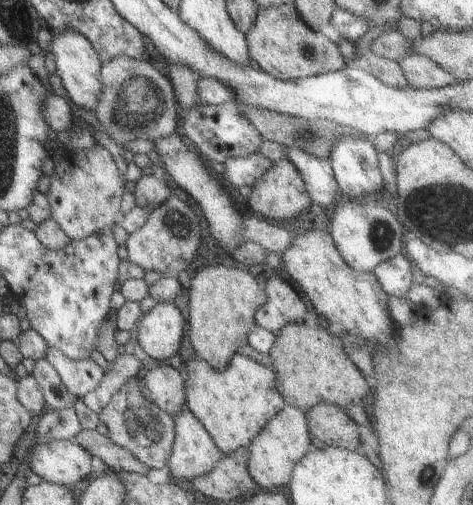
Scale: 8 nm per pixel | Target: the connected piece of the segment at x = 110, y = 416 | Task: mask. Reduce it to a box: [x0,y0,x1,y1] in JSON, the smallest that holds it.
[96,376,174,469]

